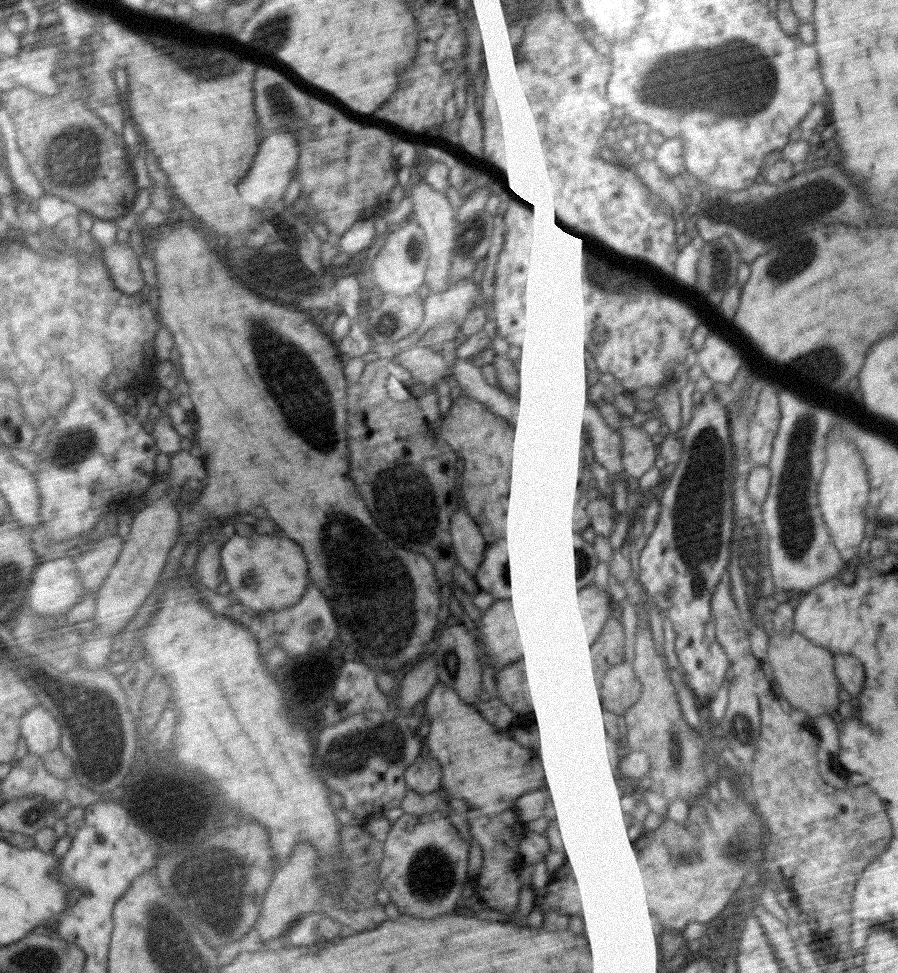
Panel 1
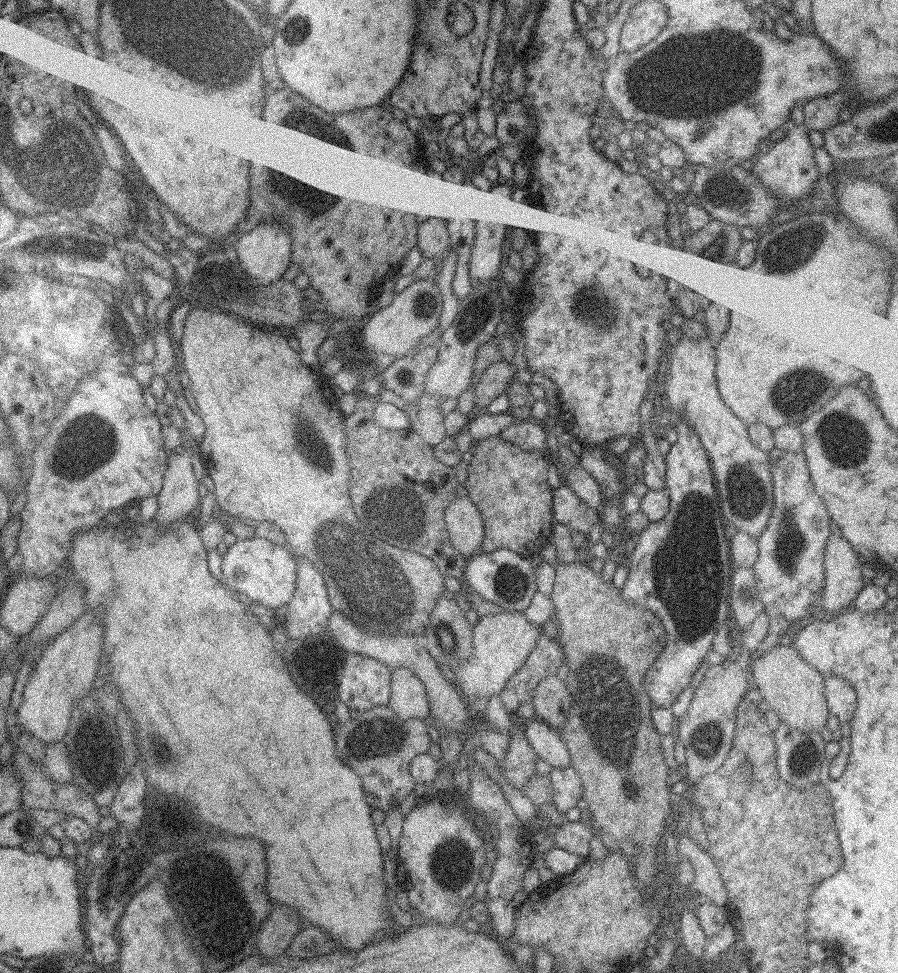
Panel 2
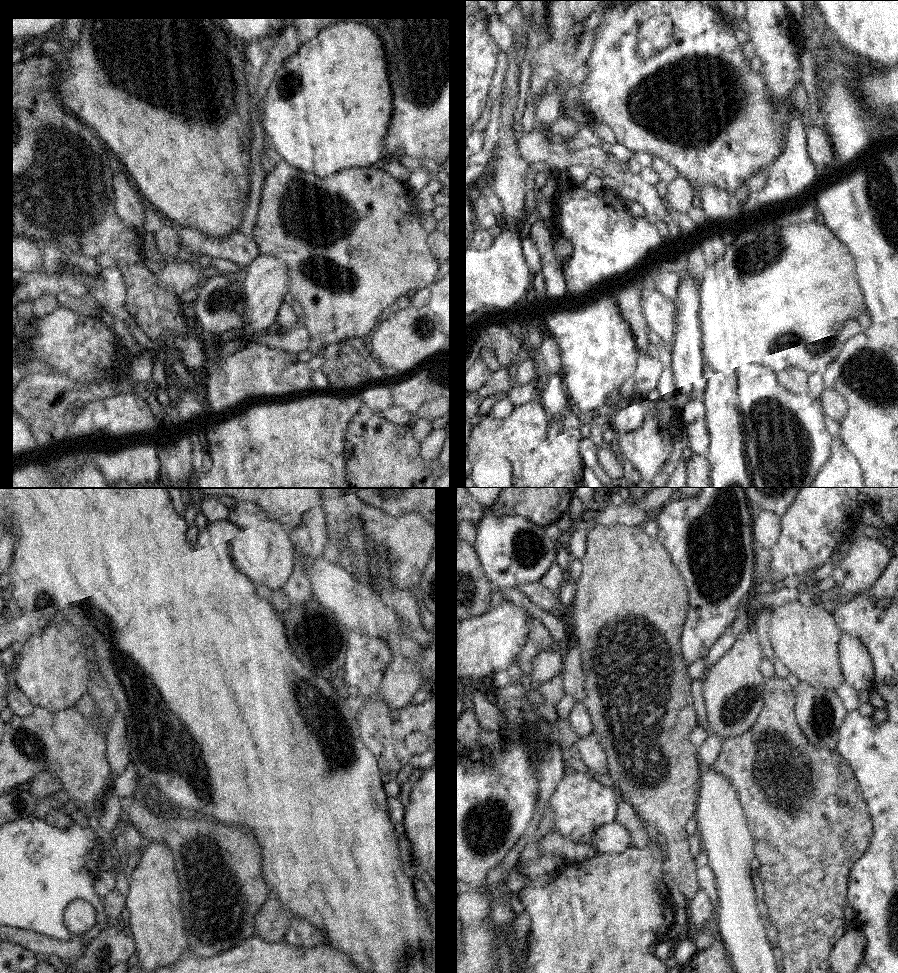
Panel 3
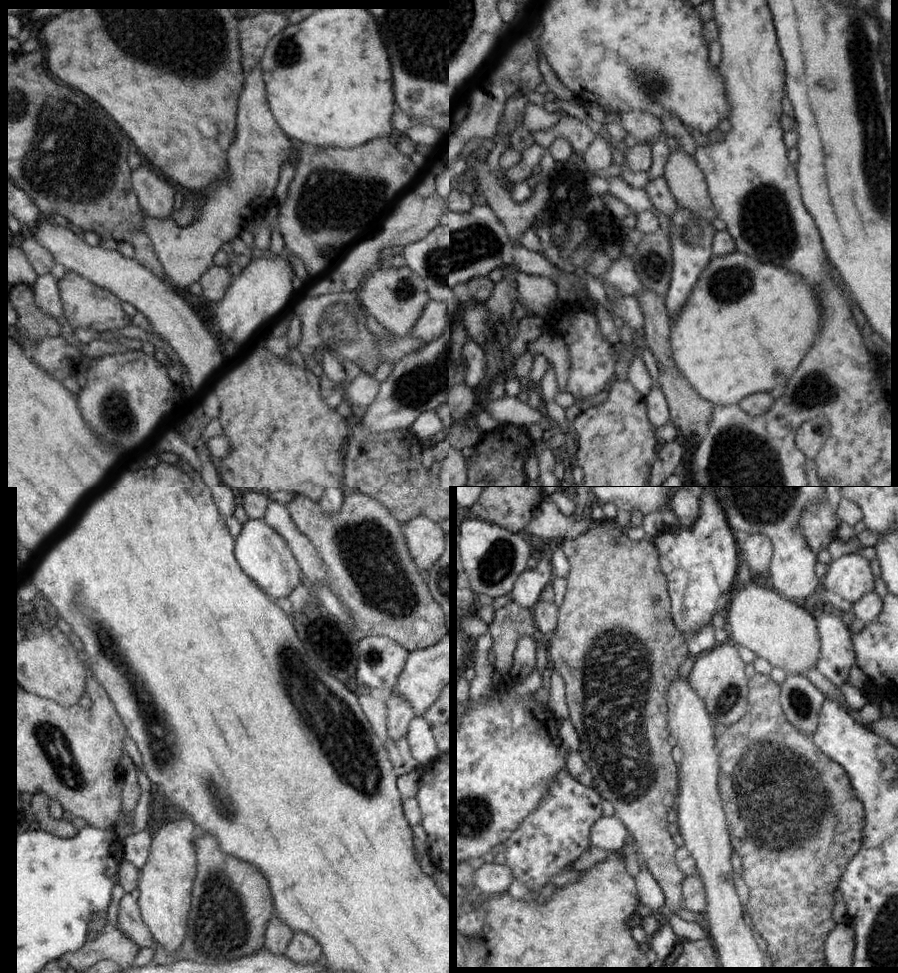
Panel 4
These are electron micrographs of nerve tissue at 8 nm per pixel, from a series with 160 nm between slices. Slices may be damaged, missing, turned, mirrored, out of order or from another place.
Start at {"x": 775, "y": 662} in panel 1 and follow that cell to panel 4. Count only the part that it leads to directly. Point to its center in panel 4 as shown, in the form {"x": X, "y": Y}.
{"x": 776, "y": 630}

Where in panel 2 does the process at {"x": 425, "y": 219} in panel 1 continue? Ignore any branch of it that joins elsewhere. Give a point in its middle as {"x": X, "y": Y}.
{"x": 433, "y": 239}

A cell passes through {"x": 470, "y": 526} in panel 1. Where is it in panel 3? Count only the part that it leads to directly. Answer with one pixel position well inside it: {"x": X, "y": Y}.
{"x": 492, "y": 475}

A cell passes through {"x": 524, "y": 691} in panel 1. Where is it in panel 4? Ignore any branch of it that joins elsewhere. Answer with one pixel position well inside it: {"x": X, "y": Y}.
{"x": 511, "y": 623}

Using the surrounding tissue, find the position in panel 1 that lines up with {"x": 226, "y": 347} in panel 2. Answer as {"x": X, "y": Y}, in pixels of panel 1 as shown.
{"x": 227, "y": 322}

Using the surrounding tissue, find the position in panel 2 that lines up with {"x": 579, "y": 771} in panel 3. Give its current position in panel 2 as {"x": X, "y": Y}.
{"x": 550, "y": 802}

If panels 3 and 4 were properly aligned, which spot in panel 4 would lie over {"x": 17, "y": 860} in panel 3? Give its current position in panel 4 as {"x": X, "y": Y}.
{"x": 27, "y": 863}

